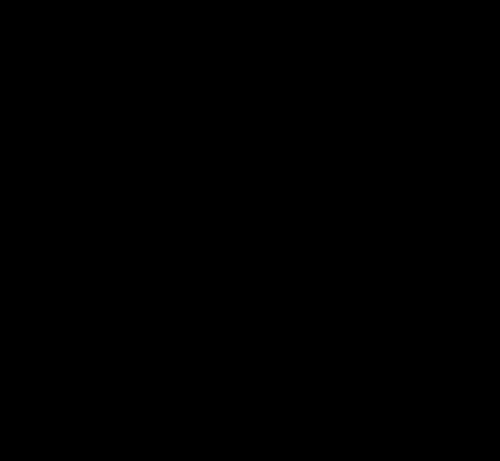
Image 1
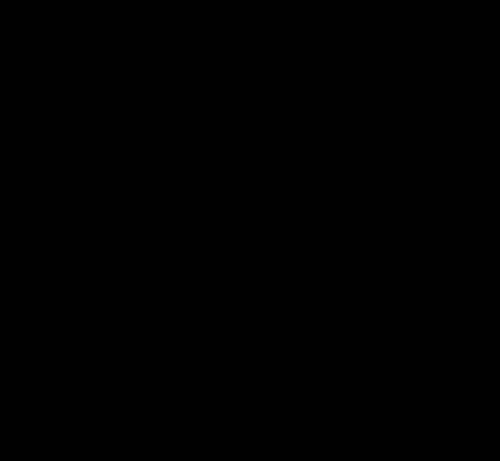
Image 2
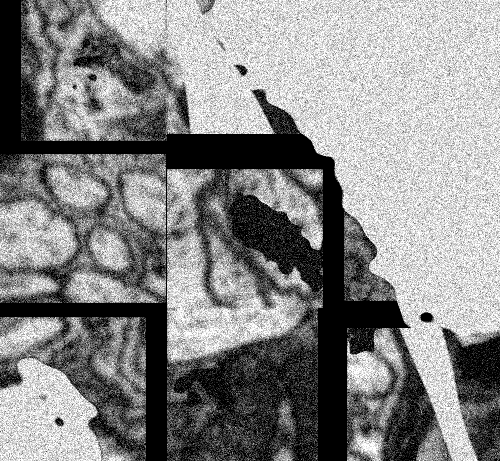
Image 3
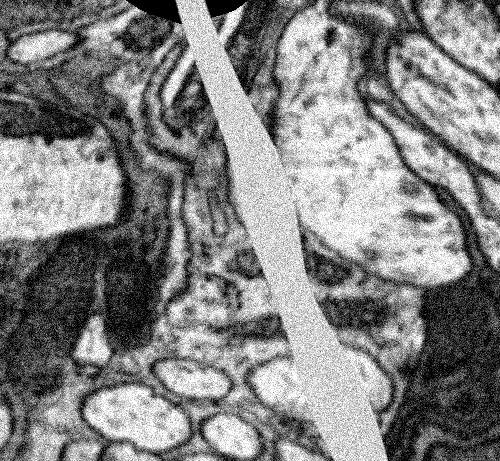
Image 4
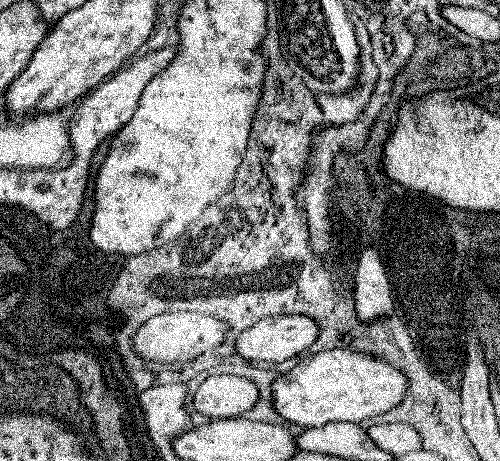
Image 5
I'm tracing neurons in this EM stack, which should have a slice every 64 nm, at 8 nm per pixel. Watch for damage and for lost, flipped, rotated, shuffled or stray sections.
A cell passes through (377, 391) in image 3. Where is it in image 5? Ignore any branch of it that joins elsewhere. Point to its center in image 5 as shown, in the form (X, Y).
(178, 338)

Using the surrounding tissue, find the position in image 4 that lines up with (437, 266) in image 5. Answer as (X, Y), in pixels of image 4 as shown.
(32, 306)

